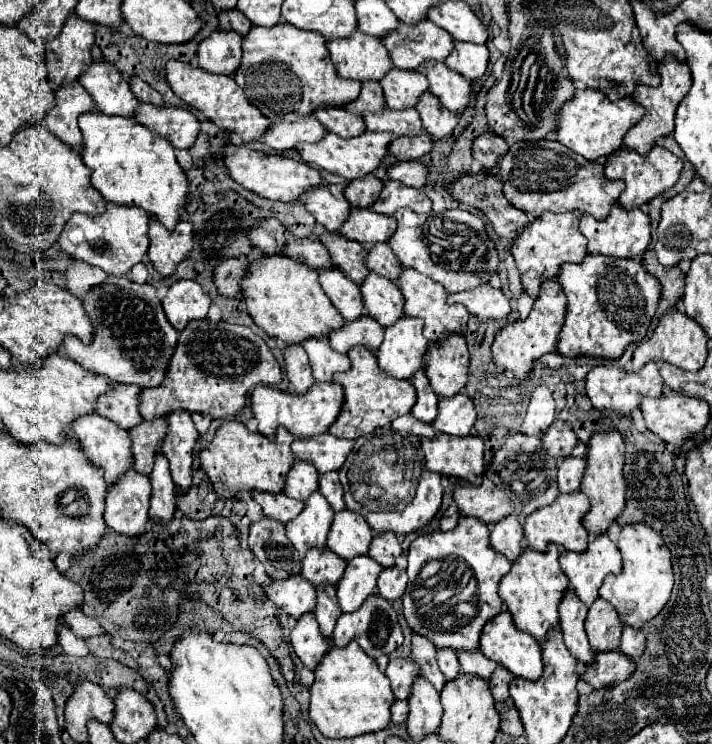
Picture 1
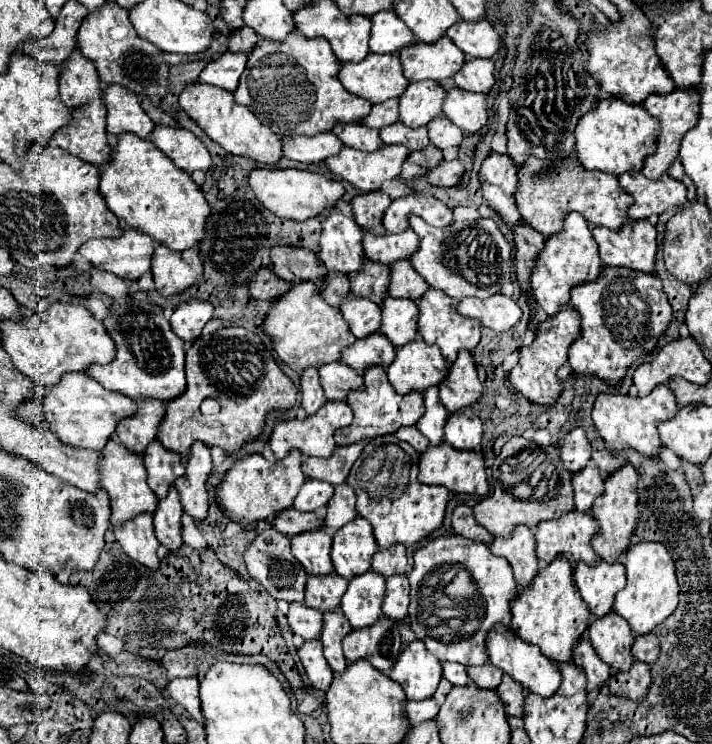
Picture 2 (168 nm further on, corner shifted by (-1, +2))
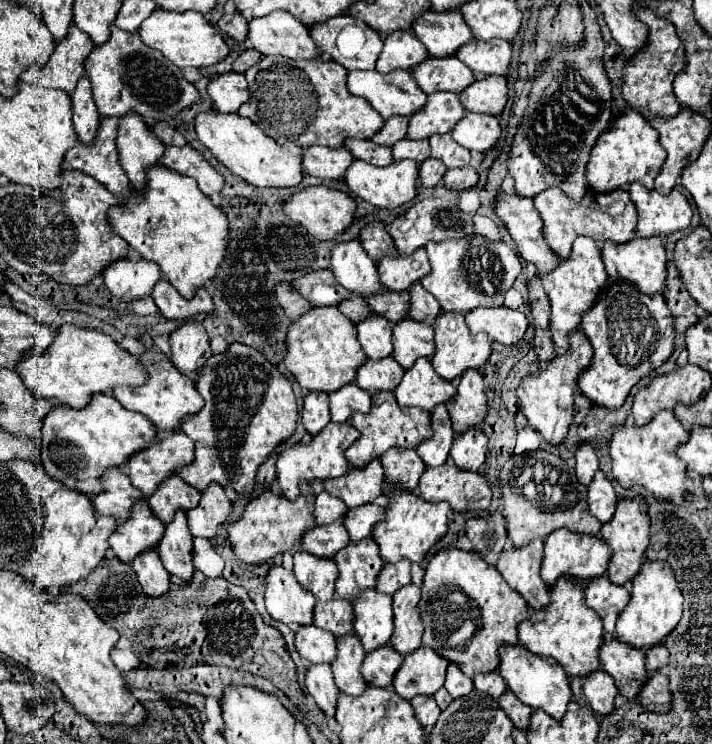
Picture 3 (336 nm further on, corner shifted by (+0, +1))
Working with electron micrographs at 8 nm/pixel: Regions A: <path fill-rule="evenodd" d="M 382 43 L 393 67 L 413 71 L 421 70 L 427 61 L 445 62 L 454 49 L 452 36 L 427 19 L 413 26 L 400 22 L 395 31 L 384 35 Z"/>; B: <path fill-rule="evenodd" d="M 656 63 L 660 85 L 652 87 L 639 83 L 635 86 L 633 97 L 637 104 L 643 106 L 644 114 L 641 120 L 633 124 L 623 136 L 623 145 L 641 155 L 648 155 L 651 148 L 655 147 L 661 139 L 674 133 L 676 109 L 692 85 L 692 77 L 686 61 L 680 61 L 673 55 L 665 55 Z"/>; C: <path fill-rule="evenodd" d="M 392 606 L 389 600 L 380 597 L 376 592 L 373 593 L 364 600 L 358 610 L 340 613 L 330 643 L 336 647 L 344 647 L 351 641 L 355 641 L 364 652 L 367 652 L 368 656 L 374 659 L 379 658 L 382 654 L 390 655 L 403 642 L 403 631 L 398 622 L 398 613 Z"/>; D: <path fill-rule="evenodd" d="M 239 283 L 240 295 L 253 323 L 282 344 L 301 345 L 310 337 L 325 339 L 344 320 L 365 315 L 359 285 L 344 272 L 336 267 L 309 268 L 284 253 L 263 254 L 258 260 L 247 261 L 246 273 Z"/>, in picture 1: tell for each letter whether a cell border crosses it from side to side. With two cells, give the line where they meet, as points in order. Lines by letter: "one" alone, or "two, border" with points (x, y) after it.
A: one
B: one
C: one
D: two, border (316, 269), (317, 280), (323, 292), (345, 319)

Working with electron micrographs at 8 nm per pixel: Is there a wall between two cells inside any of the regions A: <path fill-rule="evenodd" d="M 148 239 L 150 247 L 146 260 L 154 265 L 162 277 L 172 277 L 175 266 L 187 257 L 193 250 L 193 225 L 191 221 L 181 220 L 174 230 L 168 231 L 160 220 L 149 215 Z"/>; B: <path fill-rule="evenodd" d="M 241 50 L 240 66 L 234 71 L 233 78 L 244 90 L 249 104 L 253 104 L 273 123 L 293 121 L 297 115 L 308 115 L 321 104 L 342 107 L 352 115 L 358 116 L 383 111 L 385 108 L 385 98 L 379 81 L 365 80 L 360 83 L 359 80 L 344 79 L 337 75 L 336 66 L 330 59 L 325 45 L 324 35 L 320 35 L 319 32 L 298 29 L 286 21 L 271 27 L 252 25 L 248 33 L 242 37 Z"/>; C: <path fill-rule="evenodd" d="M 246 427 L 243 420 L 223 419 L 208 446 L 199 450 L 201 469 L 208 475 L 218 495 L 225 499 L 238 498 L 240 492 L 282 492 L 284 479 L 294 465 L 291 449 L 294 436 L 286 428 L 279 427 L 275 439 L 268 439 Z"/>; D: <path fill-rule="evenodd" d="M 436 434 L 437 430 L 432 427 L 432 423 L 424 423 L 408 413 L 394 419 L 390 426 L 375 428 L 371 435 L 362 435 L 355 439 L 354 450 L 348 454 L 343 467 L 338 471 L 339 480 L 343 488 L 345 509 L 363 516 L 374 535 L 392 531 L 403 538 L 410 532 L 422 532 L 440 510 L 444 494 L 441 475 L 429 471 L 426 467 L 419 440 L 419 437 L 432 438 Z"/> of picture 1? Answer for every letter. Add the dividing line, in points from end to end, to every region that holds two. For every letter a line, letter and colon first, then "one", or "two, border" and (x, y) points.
A: one
B: two, border (361, 83), (359, 93), (353, 99), (340, 106)
C: one
D: two, border (389, 426), (396, 431), (407, 432), (418, 437)

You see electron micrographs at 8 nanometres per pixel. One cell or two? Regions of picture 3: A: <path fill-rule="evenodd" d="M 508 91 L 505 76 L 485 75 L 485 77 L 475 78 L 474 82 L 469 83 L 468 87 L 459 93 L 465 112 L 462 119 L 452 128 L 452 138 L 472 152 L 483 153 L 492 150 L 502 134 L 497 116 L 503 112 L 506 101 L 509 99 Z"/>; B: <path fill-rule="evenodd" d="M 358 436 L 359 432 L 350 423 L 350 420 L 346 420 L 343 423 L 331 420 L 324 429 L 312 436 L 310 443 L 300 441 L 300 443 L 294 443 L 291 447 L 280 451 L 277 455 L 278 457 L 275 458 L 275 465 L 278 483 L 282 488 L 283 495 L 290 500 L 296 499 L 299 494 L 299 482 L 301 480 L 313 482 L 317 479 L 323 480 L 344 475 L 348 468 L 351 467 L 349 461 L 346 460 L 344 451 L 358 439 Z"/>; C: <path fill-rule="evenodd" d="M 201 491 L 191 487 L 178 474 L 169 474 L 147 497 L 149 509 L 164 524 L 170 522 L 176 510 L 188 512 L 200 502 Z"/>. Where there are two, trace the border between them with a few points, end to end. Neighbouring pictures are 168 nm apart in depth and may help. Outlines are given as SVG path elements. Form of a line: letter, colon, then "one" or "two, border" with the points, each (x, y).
A: two, border (465, 110), (484, 112), (496, 116)
B: one
C: one

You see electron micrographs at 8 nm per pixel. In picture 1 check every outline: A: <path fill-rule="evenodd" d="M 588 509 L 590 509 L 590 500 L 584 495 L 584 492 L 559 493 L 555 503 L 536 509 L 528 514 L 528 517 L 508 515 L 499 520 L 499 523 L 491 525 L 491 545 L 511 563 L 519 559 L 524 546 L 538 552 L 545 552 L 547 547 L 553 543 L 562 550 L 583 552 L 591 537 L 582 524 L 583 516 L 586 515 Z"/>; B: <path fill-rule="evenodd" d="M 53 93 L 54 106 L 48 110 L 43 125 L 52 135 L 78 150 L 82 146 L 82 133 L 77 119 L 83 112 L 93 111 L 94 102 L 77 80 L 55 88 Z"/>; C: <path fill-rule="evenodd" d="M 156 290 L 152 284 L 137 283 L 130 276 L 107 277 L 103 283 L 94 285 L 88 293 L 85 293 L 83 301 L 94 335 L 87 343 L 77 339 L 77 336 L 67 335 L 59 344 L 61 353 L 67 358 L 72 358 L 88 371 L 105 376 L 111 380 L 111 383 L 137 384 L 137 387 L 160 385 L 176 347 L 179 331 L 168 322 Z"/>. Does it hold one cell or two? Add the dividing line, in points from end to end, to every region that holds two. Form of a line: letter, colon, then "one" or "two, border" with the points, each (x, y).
A: two, border (523, 517), (522, 529), (523, 543), (525, 545)
B: one
C: one

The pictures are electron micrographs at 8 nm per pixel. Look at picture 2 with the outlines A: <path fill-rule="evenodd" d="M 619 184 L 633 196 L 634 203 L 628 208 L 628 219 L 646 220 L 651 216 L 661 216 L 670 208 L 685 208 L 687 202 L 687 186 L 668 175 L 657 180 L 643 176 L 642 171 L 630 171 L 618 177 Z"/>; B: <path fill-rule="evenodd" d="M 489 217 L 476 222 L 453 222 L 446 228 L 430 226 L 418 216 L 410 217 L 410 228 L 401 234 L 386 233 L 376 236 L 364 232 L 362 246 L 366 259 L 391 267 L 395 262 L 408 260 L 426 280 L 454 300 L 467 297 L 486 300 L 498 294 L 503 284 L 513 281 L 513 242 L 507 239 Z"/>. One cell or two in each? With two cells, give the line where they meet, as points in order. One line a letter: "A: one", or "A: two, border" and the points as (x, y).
A: one
B: two, border (410, 226), (417, 237), (417, 249), (410, 256), (410, 260)

